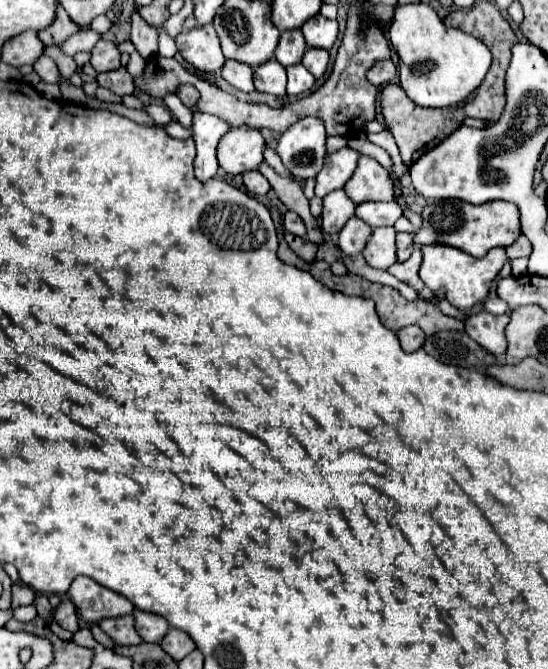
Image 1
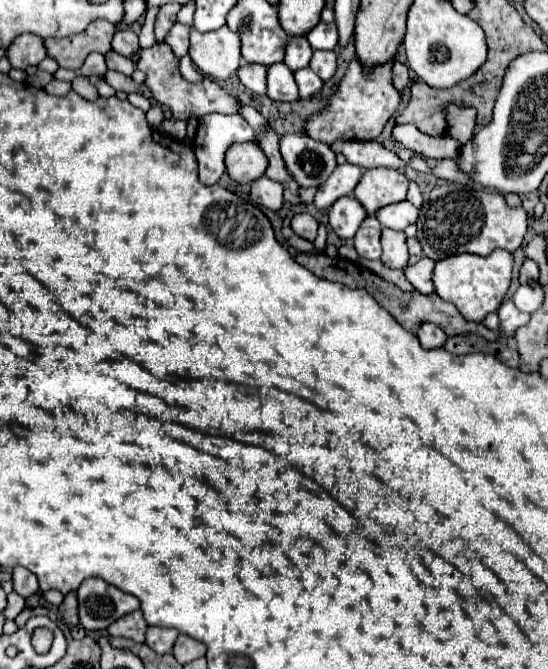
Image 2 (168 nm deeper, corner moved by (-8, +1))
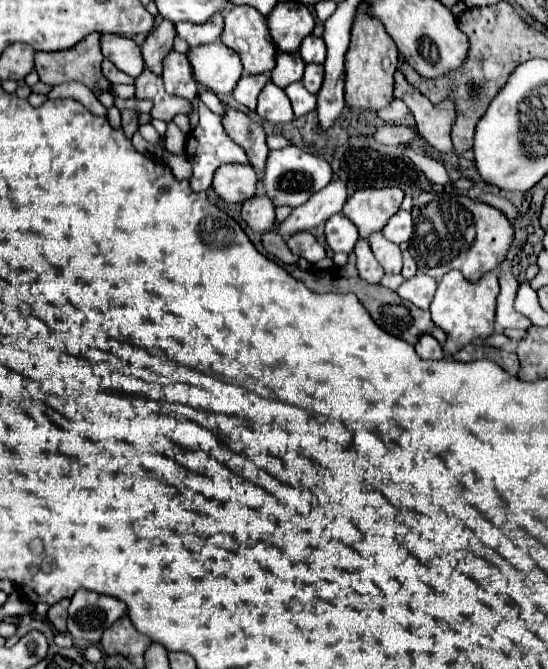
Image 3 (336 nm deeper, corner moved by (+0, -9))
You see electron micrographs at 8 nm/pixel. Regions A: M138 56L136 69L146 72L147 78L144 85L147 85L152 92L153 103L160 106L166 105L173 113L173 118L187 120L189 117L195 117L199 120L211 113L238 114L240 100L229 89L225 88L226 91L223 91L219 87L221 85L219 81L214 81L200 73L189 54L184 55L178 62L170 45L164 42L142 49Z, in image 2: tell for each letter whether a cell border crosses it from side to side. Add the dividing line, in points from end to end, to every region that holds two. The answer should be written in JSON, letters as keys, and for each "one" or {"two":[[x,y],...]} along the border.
{"A":{"two":[[178,62],[177,69],[186,80],[200,82],[206,77]]}}

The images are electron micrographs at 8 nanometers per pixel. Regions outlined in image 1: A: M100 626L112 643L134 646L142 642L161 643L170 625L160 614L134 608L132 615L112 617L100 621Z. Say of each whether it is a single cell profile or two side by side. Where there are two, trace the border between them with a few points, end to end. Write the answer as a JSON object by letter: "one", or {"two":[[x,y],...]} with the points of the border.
{"A":{"two":[[132,615],[136,632],[144,640]]}}

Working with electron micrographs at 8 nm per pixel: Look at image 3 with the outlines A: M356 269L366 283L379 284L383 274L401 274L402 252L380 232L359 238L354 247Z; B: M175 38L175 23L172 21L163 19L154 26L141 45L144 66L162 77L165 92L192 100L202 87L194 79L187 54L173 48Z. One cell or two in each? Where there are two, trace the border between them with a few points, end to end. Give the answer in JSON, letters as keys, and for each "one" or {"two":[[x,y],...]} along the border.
{"A":{"two":[[368,238],[372,255],[385,273]]},"B":{"two":[[174,48],[162,59],[160,75]]}}

